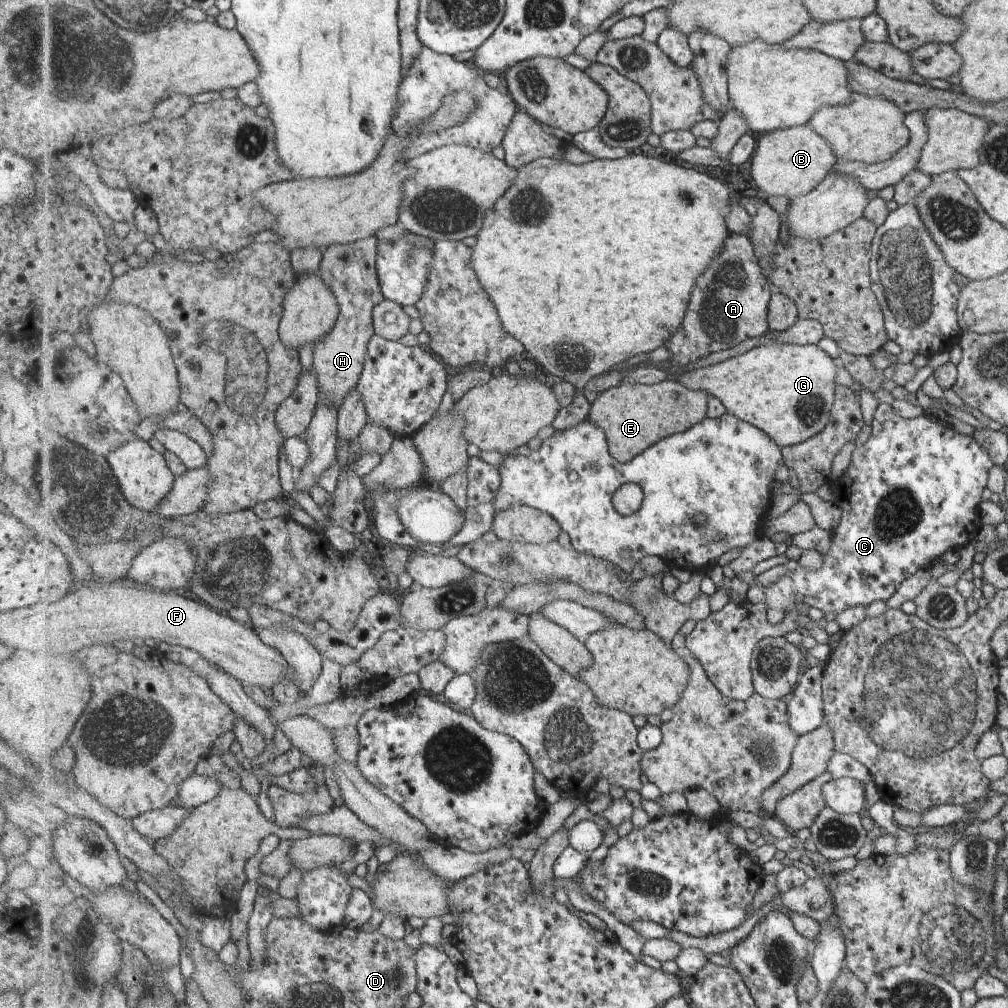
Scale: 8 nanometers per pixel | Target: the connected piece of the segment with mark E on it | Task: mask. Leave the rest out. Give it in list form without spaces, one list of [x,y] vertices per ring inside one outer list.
[[[679,380],[654,385],[622,382],[595,399],[588,418],[605,429],[611,454],[622,463],[628,463],[657,441],[703,422],[708,416],[709,398],[707,390],[690,389]]]

